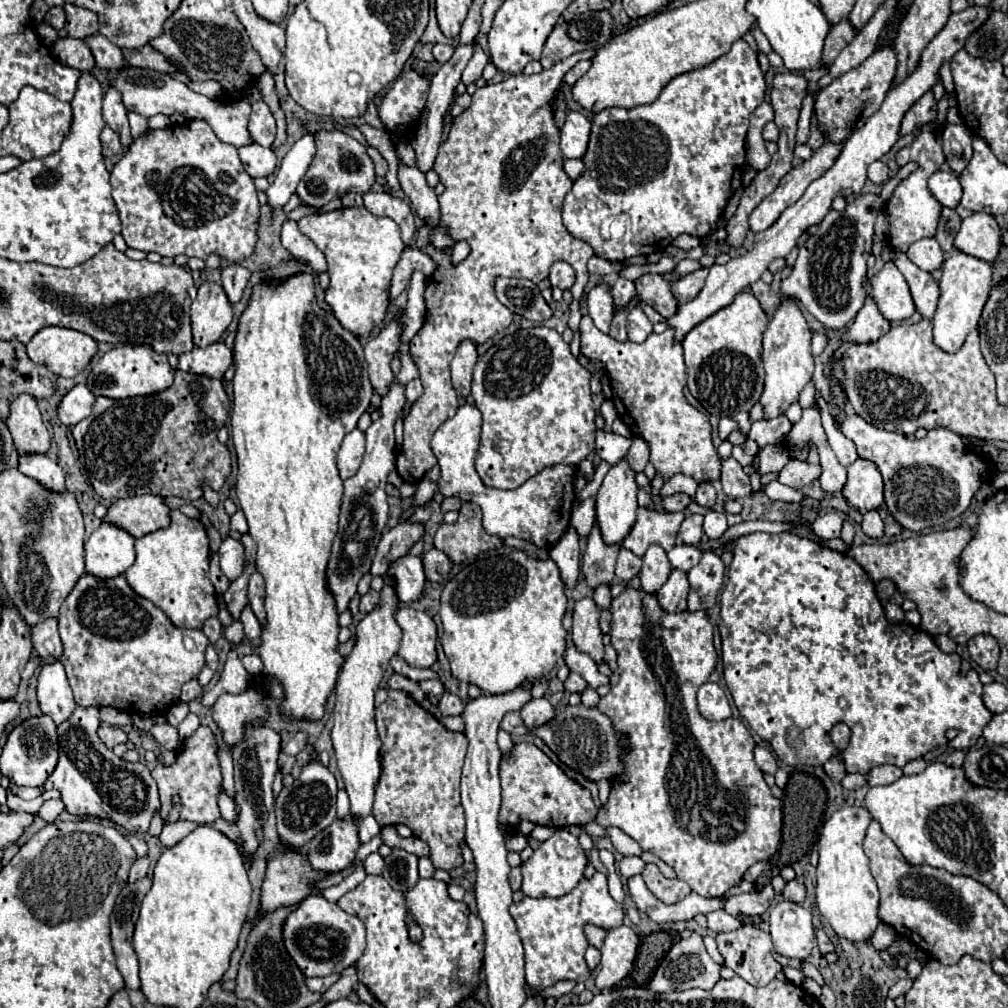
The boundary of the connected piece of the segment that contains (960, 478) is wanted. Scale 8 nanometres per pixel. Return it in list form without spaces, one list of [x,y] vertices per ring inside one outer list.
[[[838,414],[834,424],[856,444],[858,456],[880,466],[882,478],[886,482],[884,496],[888,510],[902,528],[914,532],[930,526],[942,526],[954,516],[962,514],[970,506],[972,496],[988,474],[988,462],[966,450],[960,436],[944,428],[930,430],[924,440],[908,440],[904,434],[880,430],[856,414]]]

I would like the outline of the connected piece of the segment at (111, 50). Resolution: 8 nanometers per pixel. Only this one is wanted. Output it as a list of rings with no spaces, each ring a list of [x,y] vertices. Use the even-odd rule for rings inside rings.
[[[98,34],[98,36],[92,36],[92,40],[84,40],[84,42],[92,50],[98,68],[118,74],[122,68],[128,66],[128,62],[122,56],[122,50],[118,46],[114,46],[106,36]]]

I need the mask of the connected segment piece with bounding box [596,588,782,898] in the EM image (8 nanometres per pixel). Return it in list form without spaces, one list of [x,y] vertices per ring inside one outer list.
[[[626,588],[618,598],[612,600],[610,606],[612,612],[612,624],[610,624],[610,636],[612,636],[612,646],[618,652],[618,674],[620,674],[620,682],[616,686],[610,688],[610,692],[606,696],[600,698],[598,702],[598,710],[602,714],[606,714],[612,720],[612,728],[624,736],[622,740],[622,764],[624,764],[624,772],[620,776],[612,776],[610,778],[610,796],[608,802],[604,806],[598,808],[598,816],[596,822],[600,826],[618,826],[622,832],[626,832],[628,836],[632,836],[642,850],[656,854],[658,858],[662,858],[668,866],[674,868],[676,876],[684,882],[690,884],[692,892],[700,894],[700,896],[722,896],[728,888],[732,888],[734,884],[738,884],[744,876],[744,872],[762,860],[770,860],[780,844],[780,832],[782,832],[782,802],[776,800],[770,792],[770,788],[764,782],[764,774],[760,772],[760,768],[754,762],[754,740],[748,732],[748,728],[738,720],[738,718],[726,718],[720,722],[712,722],[706,720],[696,706],[696,690],[708,682],[708,676],[714,672],[716,662],[718,662],[718,654],[712,642],[712,624],[708,622],[706,612],[676,612],[676,614],[668,614],[658,606],[658,600],[654,594],[646,594],[642,590],[634,590],[634,588]]]

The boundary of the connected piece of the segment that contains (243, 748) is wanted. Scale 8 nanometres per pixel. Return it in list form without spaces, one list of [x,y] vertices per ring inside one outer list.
[[[254,726],[248,728],[244,734],[244,740],[240,744],[234,746],[232,758],[234,758],[234,778],[236,778],[236,792],[238,796],[234,798],[236,808],[240,812],[238,822],[236,824],[228,824],[226,820],[216,820],[216,824],[210,824],[212,828],[224,832],[230,840],[238,842],[242,840],[242,854],[254,854],[258,848],[258,840],[254,836],[254,832],[258,828],[262,828],[264,818],[268,816],[274,796],[272,796],[272,782],[274,782],[274,774],[278,770],[278,754],[280,754],[280,734],[268,726]]]

